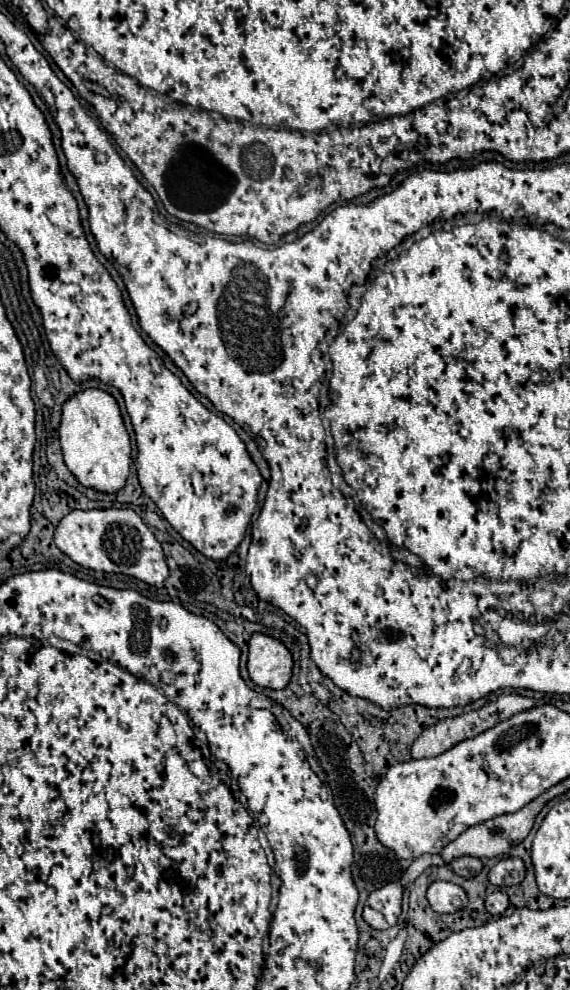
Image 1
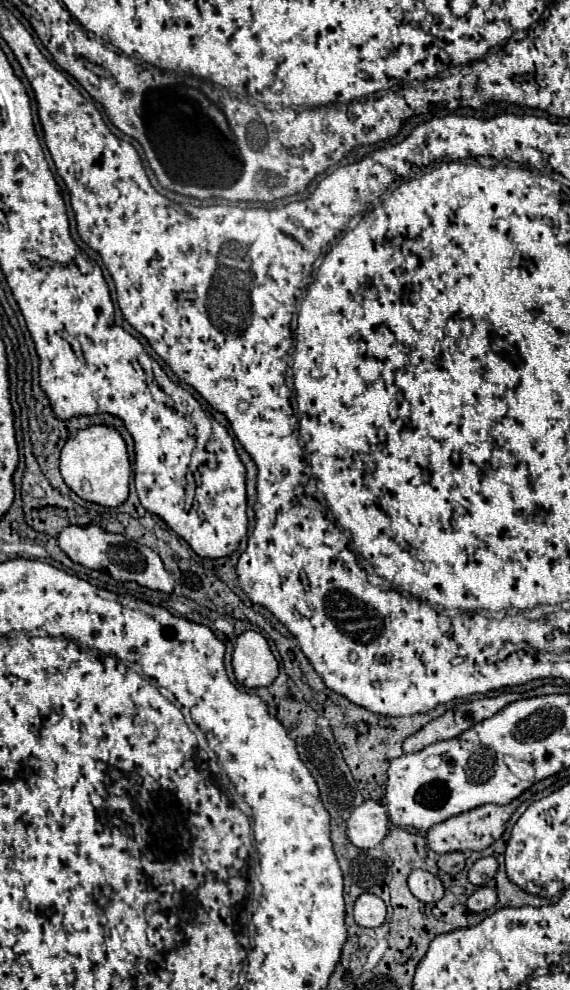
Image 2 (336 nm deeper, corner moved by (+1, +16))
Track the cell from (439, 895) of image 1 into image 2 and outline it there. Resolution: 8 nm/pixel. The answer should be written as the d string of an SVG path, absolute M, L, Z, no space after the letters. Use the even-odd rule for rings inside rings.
M414 870L408 876L408 888L420 902L438 902L444 896L444 886L436 874Z

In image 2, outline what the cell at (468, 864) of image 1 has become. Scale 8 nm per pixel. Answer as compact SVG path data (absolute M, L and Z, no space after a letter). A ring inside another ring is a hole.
M450 852L438 858L438 868L440 872L446 872L446 874L458 874L464 868L464 862L466 862L466 856L462 852Z

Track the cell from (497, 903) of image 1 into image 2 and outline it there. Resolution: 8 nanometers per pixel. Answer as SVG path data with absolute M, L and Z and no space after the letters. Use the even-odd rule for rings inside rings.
M488 886L476 888L476 892L466 902L470 912L484 912L484 910L494 908L494 904L496 904L496 890L488 888Z

